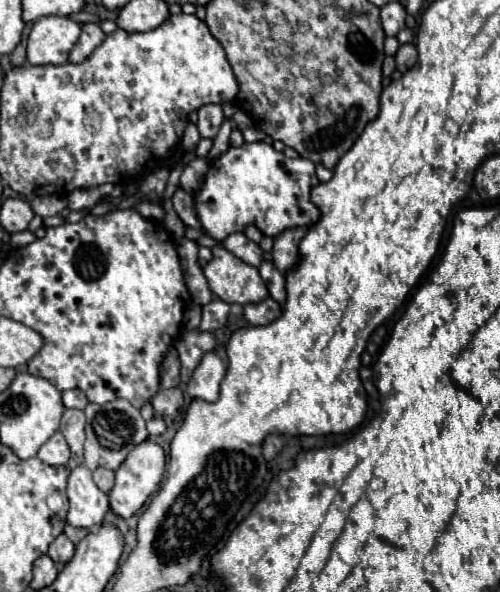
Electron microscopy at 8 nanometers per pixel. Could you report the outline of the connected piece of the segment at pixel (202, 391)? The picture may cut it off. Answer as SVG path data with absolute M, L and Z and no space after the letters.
M205 353L199 367L195 369L195 373L187 383L187 393L193 399L217 401L223 377L225 377L225 363L215 353Z

